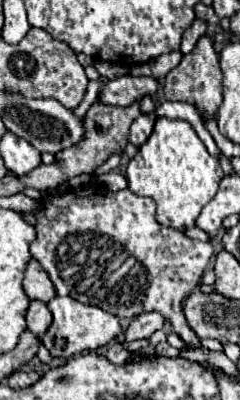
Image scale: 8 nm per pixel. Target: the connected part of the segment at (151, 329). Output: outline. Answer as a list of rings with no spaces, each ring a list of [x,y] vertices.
[[[158,312],[140,314],[140,316],[136,316],[132,320],[128,330],[124,332],[124,342],[132,342],[132,340],[140,340],[140,338],[150,338],[162,326],[164,326],[162,314],[158,314]]]

